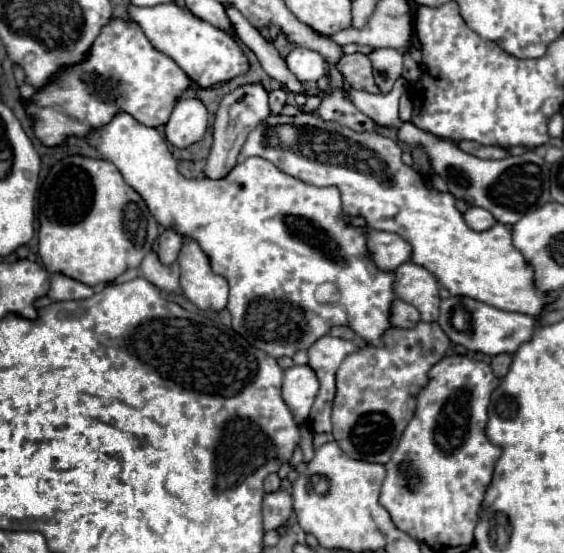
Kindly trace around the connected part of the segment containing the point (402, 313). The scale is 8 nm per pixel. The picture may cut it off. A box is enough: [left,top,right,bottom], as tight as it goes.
[390,299,422,329]

